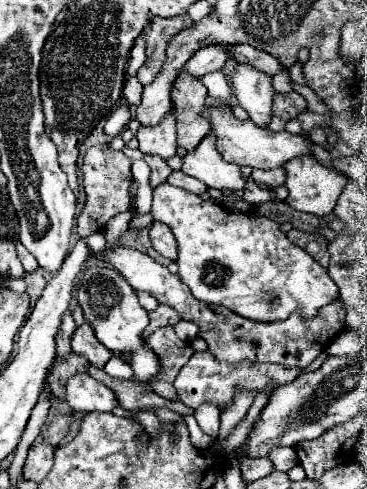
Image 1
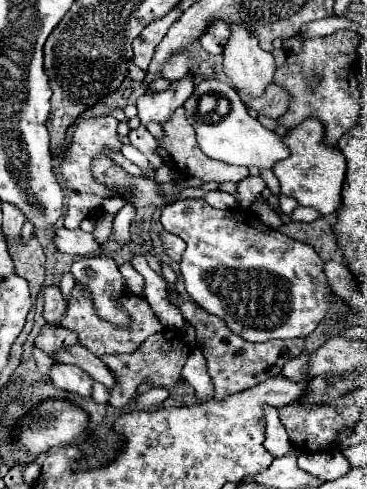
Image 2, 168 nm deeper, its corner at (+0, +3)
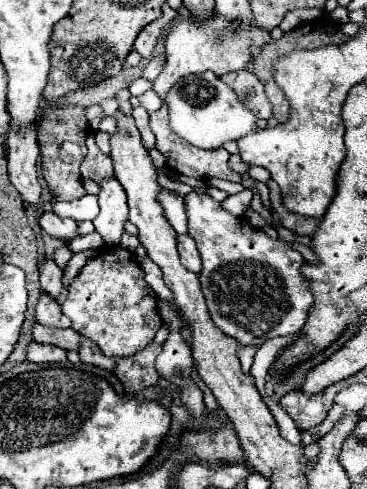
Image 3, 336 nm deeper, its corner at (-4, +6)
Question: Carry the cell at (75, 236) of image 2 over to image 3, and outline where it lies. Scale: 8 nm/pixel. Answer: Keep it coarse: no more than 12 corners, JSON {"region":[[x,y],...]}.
{"region":[[53,212],[39,216],[39,226],[57,240],[77,238],[77,222]]}

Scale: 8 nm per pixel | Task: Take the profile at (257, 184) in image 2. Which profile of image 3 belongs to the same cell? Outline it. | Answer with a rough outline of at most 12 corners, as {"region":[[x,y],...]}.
{"region":[[243,190],[227,196],[221,204],[231,212],[245,216],[253,192]]}

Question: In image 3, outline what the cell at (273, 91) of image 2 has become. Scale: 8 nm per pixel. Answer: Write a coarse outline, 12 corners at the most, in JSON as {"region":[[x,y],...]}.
{"region":[[249,70],[221,76],[257,116],[271,118],[263,84]]}

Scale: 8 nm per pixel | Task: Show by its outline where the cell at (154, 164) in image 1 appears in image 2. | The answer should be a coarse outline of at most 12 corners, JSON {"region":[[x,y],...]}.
{"region":[[143,125],[129,131],[131,145],[155,169],[163,165],[155,137]]}

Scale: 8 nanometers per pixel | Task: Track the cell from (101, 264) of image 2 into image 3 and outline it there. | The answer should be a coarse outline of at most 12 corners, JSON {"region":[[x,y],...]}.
{"region":[[115,178],[101,182],[93,220],[105,246],[119,246],[127,196]]}

